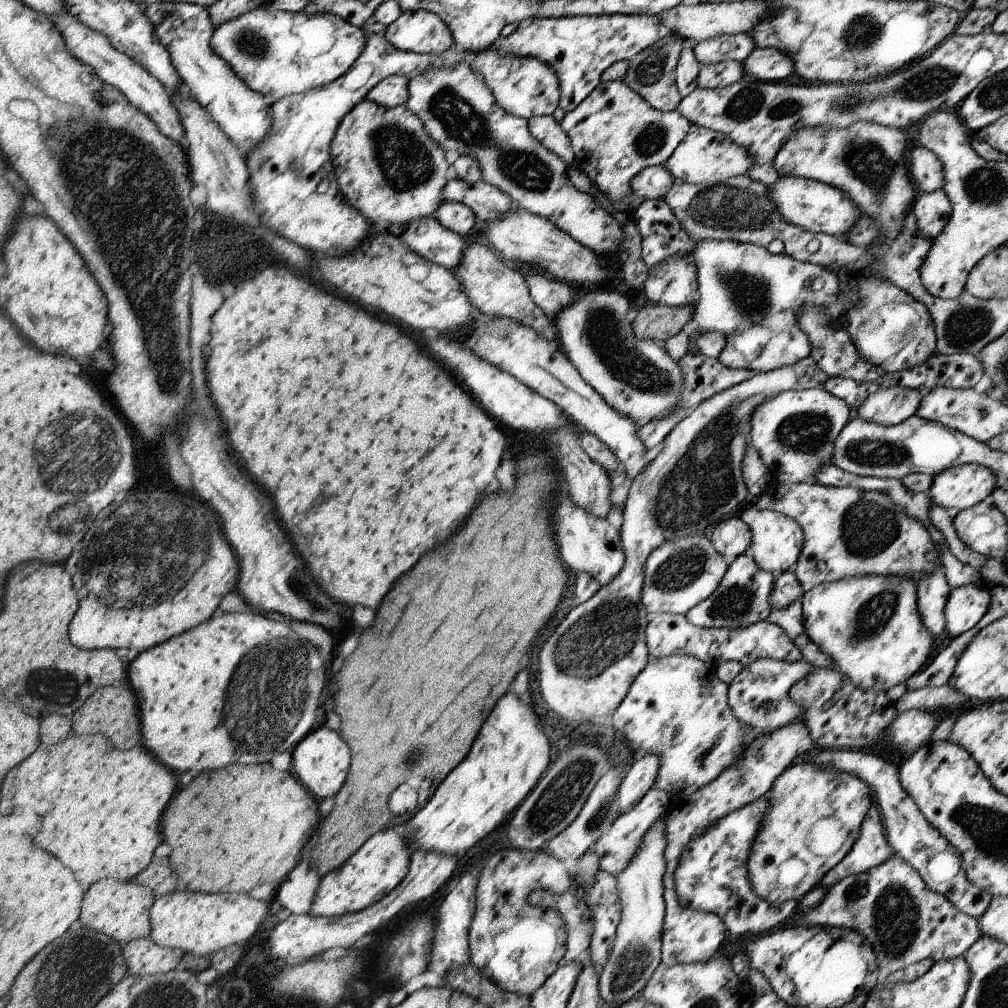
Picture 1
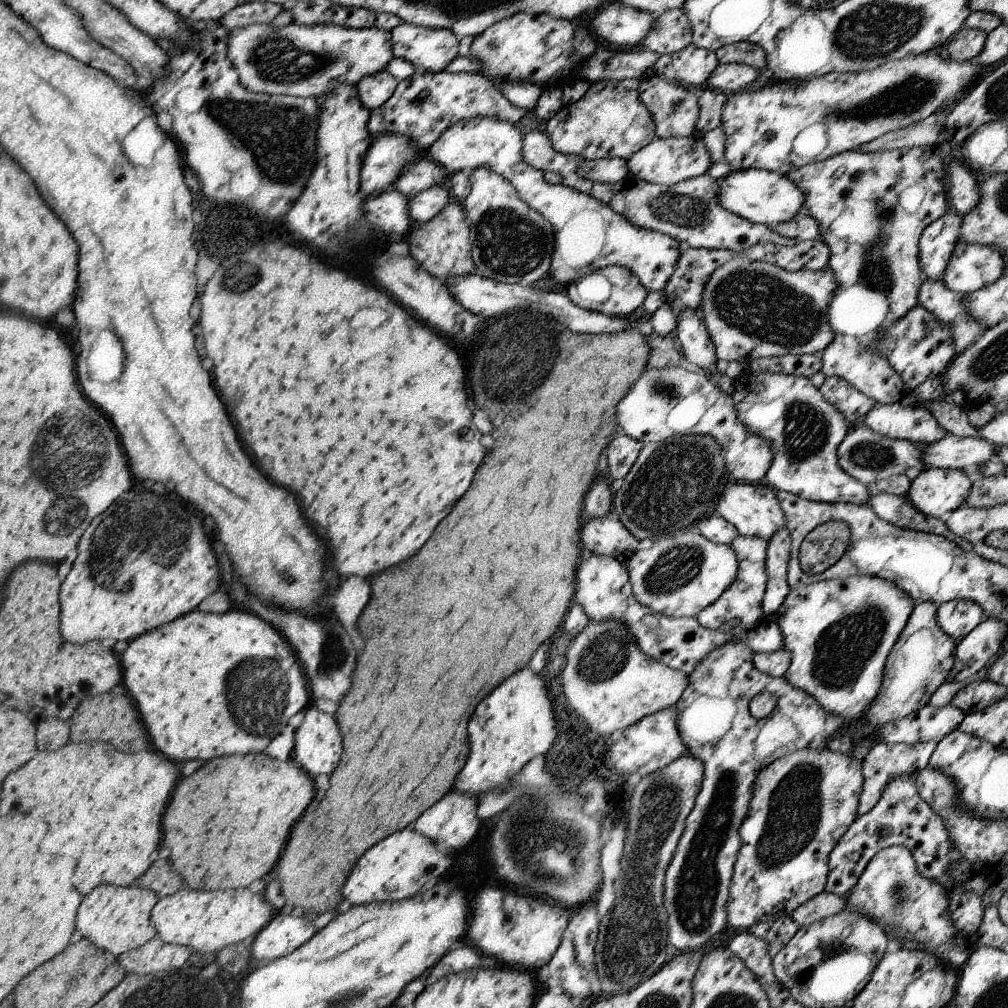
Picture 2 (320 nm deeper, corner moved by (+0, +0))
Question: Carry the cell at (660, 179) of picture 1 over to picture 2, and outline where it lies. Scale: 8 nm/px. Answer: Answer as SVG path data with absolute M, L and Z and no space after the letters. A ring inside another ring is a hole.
M614 157L611 159L584 160L577 168L579 175L597 183L617 183L629 174L627 162Z

